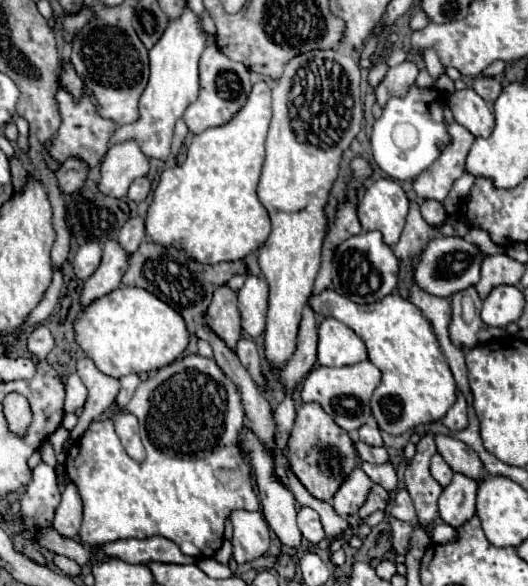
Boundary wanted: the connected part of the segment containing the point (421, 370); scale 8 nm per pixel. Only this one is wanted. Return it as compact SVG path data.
M326 289L310 297L310 305L322 317L334 317L348 325L368 347L368 359L382 371L382 381L372 395L372 413L378 427L390 435L402 435L416 425L438 421L454 405L456 381L444 359L430 321L422 311L400 297L386 295L378 303L358 305L340 293Z

